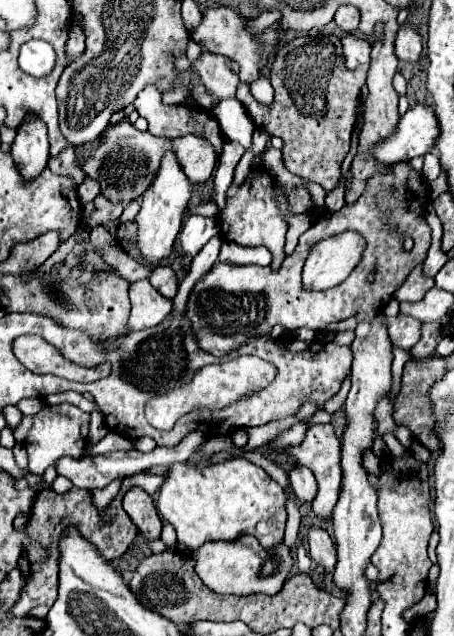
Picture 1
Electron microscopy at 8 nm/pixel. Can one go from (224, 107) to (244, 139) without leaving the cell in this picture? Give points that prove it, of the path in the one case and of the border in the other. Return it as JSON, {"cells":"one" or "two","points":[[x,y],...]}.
{"cells":"one","points":[[234,125]]}

